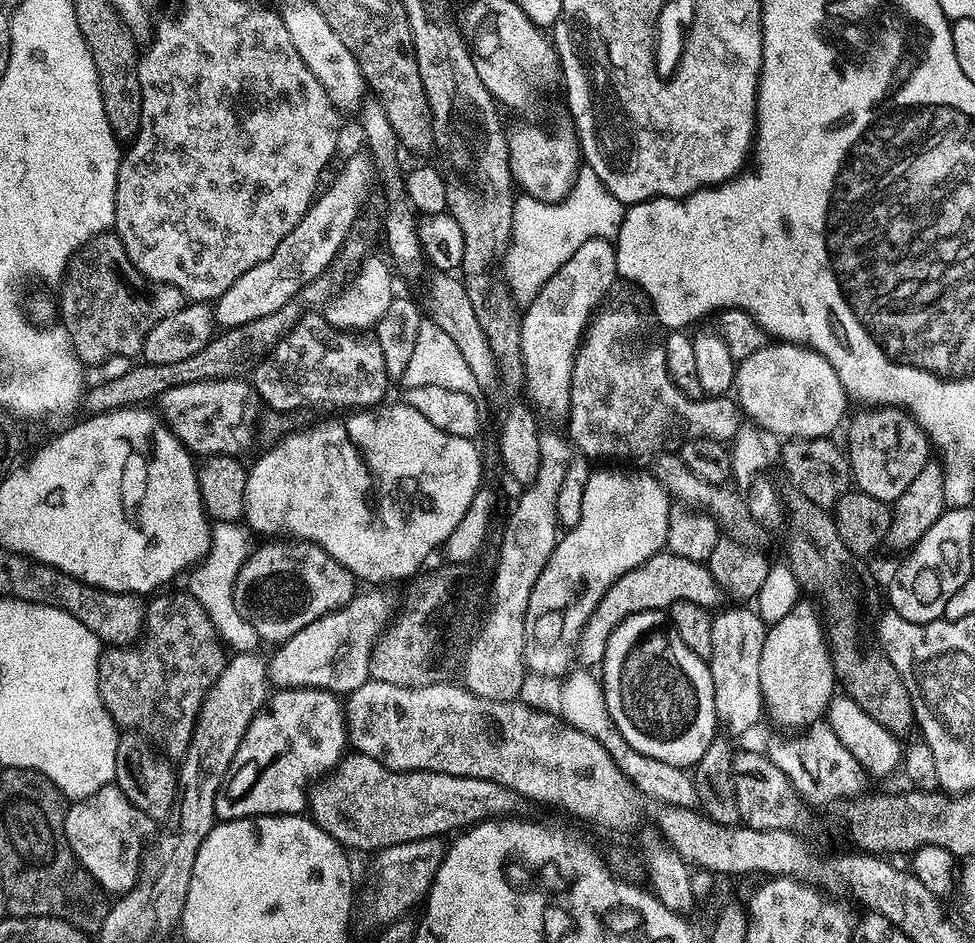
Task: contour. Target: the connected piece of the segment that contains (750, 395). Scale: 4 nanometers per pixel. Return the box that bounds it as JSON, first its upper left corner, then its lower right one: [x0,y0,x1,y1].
[734,342,850,440]

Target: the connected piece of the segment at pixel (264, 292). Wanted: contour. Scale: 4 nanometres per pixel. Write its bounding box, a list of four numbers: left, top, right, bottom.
[215,150,374,330]

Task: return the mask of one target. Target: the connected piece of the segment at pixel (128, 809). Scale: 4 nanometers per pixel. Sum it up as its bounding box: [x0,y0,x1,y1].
[64,783,154,894]

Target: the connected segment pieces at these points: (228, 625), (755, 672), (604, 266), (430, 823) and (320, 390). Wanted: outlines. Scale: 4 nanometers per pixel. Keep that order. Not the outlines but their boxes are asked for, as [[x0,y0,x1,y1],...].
[[186,522,262,653],[708,607,766,736],[519,239,618,421],[307,751,530,854],[250,314,390,412]]

